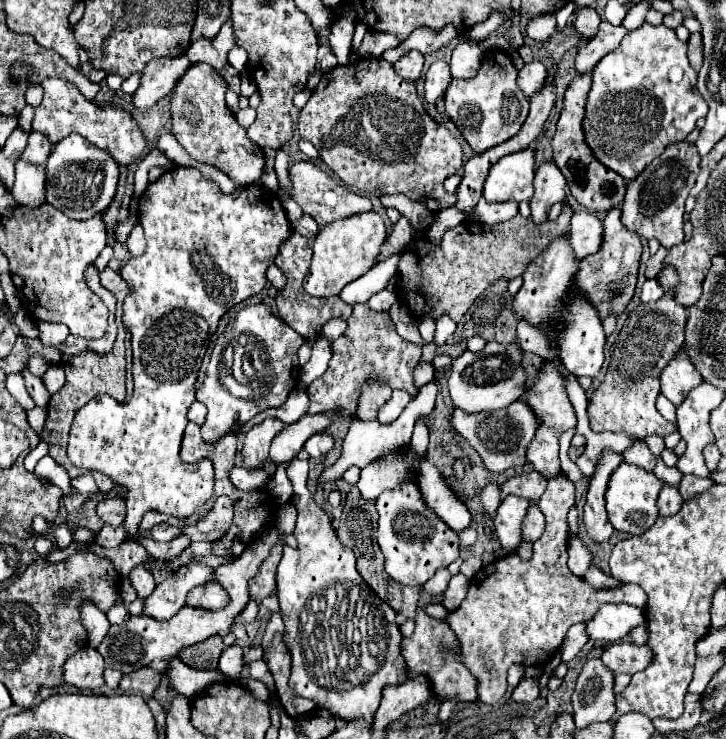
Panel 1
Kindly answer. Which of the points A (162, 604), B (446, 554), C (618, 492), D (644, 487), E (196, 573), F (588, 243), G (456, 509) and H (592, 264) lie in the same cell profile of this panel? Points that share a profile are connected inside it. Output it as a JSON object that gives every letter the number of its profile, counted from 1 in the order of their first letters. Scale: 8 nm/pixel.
{"A":1,"B":2,"C":3,"D":3,"E":1,"F":4,"G":5,"H":6}

